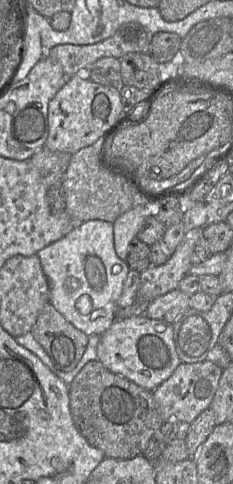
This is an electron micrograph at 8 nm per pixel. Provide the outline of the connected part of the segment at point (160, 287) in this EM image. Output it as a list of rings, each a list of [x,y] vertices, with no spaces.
[[[202,228],[187,231],[175,251],[162,265],[150,266],[140,273],[136,299],[151,302],[155,298],[178,288],[182,278],[192,266],[191,254],[200,242]]]

